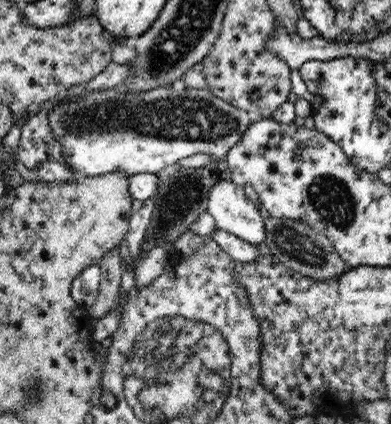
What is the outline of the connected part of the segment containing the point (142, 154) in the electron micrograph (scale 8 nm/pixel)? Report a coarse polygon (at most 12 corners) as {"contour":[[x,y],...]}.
{"contour":[[208,89],[91,91],[47,118],[82,177],[223,159],[254,122]]}

